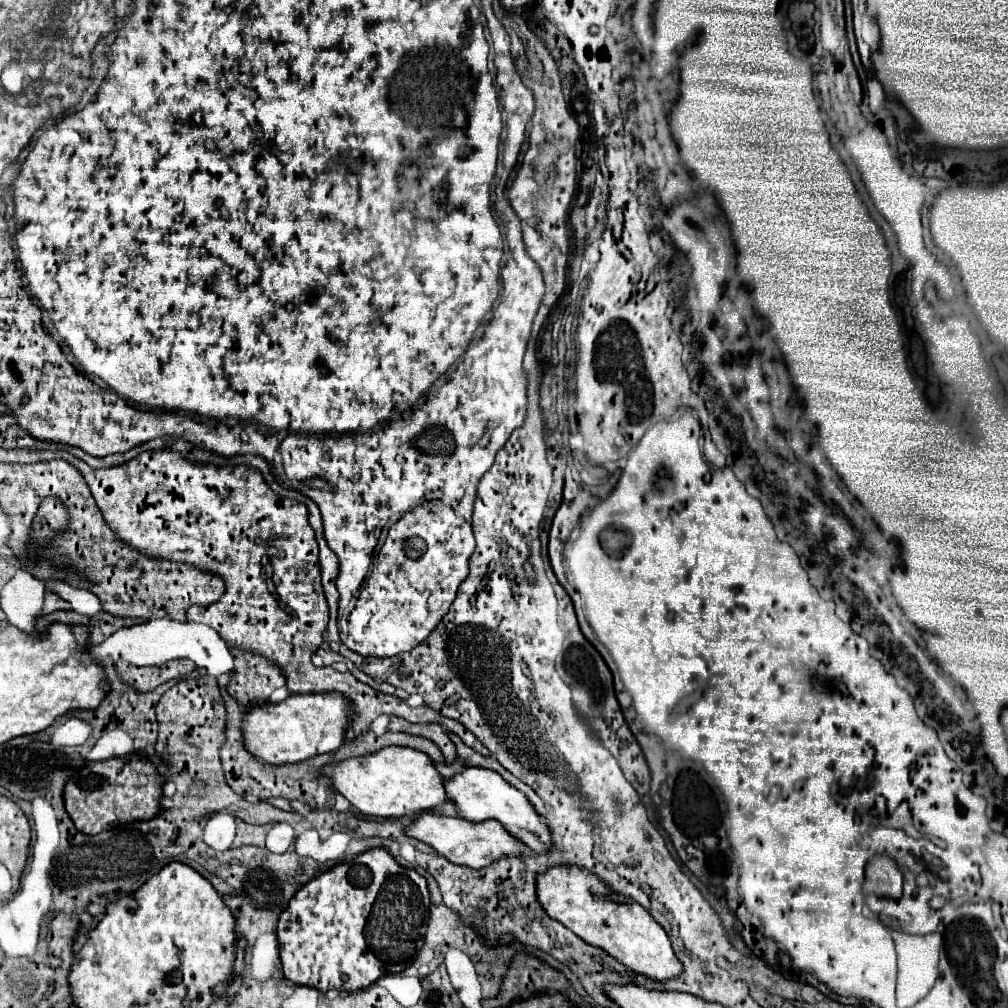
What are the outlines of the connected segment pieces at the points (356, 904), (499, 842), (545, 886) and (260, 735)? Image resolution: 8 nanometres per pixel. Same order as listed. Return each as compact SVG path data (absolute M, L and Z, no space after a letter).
M373 847L351 861L339 863L333 869L321 873L319 877L311 879L293 899L289 907L281 913L277 925L277 939L279 939L279 953L285 971L285 979L293 981L295 985L309 985L319 991L361 991L363 987L373 985L379 977L385 975L385 963L369 951L369 943L365 943L365 923L369 911L373 907L373 899L377 899L377 891L381 891L381 883L389 879L397 871L397 859L383 847Z
M423 813L407 827L407 835L431 845L439 855L447 857L451 863L471 867L471 869L489 867L503 857L523 857L529 853L529 847L521 839L511 835L505 827L501 827L499 821L493 821L493 819L483 823L473 823L461 817Z
M577 867L549 869L537 877L537 897L551 919L561 921L585 943L609 951L611 957L633 973L655 981L669 981L683 973L665 929L639 903L607 891L593 873Z
M335 691L295 695L277 705L263 703L253 707L243 721L245 747L269 765L299 763L321 753L337 751L341 743L345 743L345 735L353 723L353 717L353 703Z

